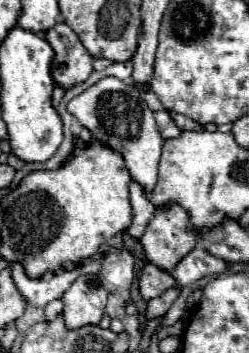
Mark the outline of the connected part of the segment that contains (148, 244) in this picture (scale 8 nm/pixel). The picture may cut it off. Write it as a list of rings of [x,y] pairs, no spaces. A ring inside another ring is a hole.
[[[179,205],[157,207],[155,217],[151,219],[141,245],[147,253],[147,261],[173,271],[173,267],[187,255],[197,243],[189,215]]]

